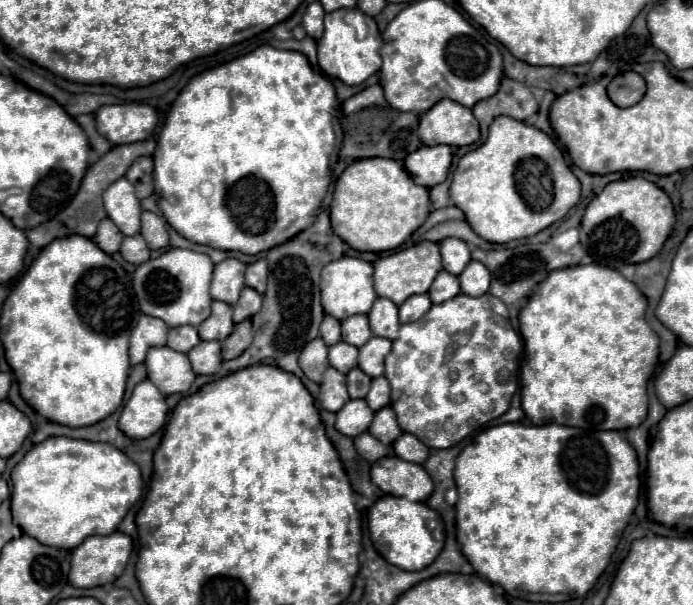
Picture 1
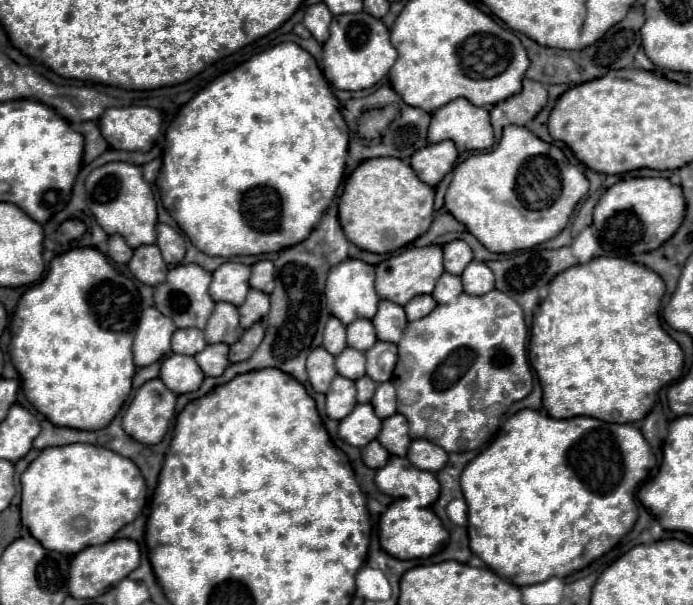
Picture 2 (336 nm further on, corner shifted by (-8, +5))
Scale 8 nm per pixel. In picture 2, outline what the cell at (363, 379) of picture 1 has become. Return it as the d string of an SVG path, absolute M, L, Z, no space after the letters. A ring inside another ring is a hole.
M368 376L356 380L356 388L358 388L358 404L366 404L372 400L374 390L376 390L376 382Z

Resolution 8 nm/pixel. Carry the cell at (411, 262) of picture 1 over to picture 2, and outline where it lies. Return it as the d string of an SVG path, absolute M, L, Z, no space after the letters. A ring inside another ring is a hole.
M424 246L424 248L406 248L404 252L390 256L388 260L376 266L376 294L384 300L392 300L400 306L406 306L414 296L430 294L436 286L436 280L442 276L442 248Z

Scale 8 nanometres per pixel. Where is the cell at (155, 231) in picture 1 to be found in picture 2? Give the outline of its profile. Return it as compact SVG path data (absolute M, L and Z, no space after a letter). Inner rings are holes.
M158 224L156 226L156 232L158 232L158 248L164 256L164 262L166 264L180 264L184 254L186 254L186 242L184 238L170 226L166 224Z

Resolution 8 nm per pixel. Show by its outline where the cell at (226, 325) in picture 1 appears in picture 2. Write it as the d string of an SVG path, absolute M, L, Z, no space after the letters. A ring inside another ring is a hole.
M216 302L216 308L212 316L208 318L208 324L204 328L208 344L224 342L224 344L234 344L242 336L242 328L238 324L238 310L236 306L228 302Z

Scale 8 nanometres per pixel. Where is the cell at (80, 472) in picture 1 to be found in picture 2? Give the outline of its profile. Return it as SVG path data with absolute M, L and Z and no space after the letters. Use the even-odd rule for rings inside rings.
M68 444L44 448L40 456L26 468L20 476L22 482L22 504L20 516L22 524L30 530L30 534L44 544L44 548L60 554L76 554L92 544L106 544L114 538L114 534L130 524L146 502L146 482L138 470L138 466L102 446L92 444Z

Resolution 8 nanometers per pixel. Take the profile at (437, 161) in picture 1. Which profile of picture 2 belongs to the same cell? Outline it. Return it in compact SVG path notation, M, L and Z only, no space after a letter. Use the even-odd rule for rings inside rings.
M450 140L428 144L420 148L420 152L414 152L412 170L428 186L436 186L454 168L456 158L458 158L456 146Z

